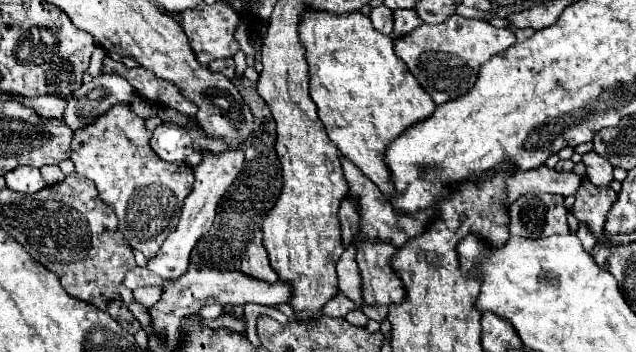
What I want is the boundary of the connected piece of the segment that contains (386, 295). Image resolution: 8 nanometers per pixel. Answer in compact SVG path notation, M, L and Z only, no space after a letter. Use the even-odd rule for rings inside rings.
M364 240L358 244L356 262L362 274L362 298L366 304L398 306L404 302L406 290L392 268L396 250L396 246L382 240Z

